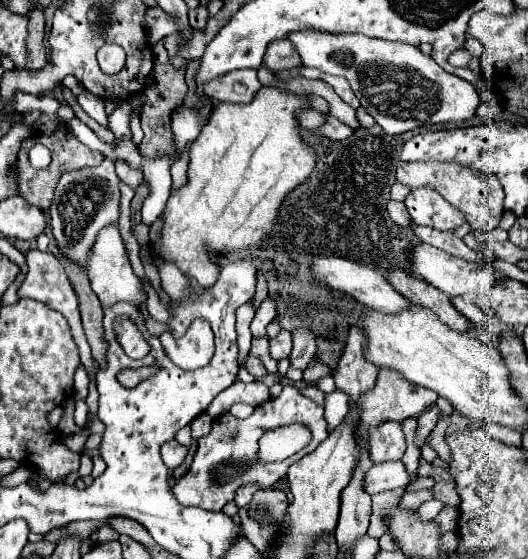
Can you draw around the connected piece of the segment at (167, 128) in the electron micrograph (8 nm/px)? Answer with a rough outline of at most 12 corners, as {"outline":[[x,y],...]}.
{"outline":[[157,65],[145,87],[139,151],[175,149],[171,113],[187,93],[185,69]]}

